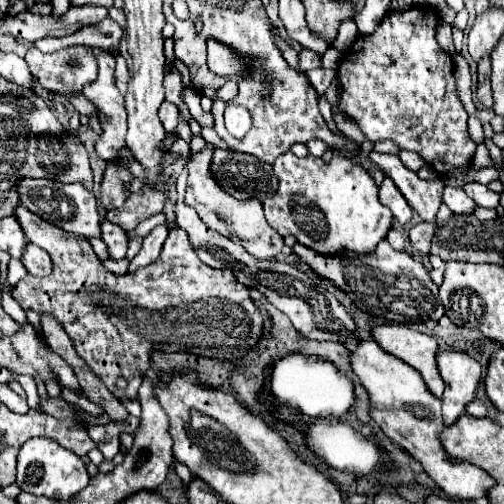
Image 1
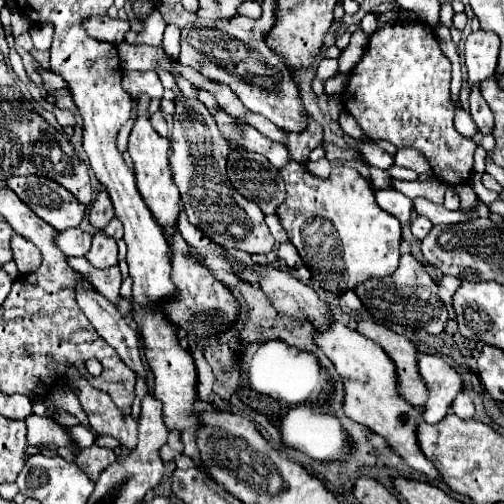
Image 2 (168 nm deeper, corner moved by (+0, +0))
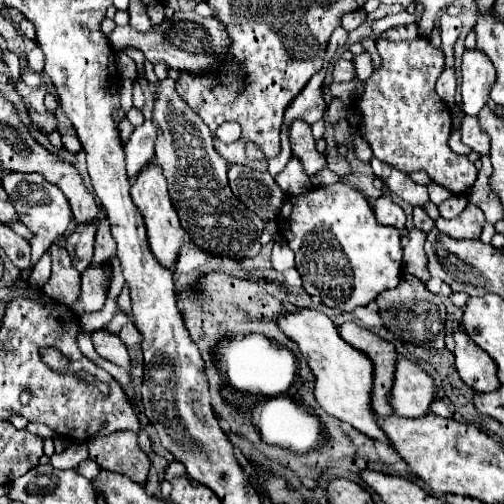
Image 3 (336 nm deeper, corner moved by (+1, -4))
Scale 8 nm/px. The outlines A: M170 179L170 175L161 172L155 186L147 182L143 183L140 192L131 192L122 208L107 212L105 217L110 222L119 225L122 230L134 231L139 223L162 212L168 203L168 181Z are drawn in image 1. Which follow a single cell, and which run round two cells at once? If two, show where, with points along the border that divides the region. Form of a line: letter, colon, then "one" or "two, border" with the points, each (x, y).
A: one

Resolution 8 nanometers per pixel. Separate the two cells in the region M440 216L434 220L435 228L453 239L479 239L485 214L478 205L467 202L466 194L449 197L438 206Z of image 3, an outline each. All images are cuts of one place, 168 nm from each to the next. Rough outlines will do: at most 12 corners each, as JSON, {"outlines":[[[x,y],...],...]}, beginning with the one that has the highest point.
{"outlines":[[[466,194],[449,197],[438,206],[444,219],[455,219],[466,206]],[[466,202],[455,219],[439,216],[438,231],[453,239],[479,239],[486,219]]]}

